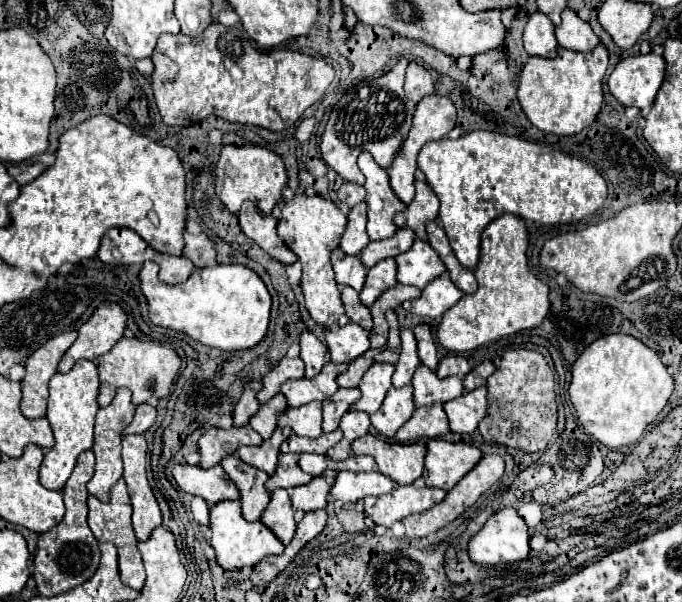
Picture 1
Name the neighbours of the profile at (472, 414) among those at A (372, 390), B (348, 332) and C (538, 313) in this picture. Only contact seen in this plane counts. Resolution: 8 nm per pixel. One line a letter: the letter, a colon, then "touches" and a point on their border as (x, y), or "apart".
A: apart
B: apart
C: apart

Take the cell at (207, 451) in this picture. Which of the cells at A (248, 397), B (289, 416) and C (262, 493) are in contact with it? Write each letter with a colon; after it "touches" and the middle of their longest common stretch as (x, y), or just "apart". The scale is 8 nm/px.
A: touches (241, 426)
B: apart
C: touches (226, 456)

